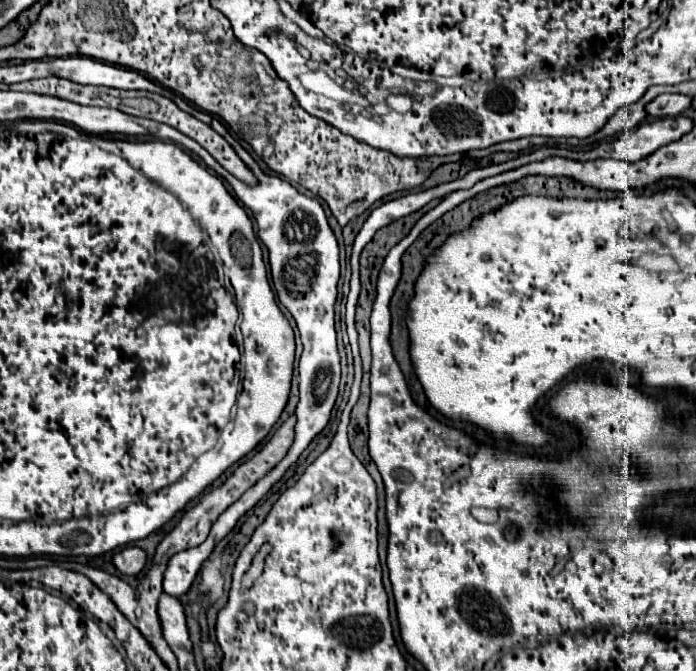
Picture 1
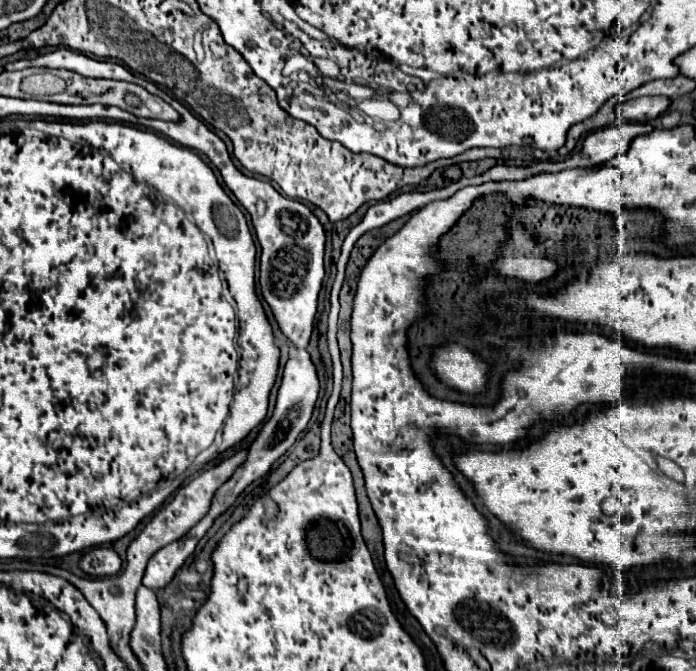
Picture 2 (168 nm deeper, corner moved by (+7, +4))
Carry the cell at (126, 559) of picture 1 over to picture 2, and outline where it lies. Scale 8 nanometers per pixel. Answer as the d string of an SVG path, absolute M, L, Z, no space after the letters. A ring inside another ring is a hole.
M92 548L90 552L82 554L78 562L80 570L84 570L90 576L112 576L120 570L122 560L112 548Z

